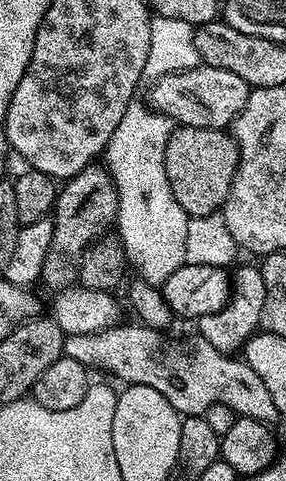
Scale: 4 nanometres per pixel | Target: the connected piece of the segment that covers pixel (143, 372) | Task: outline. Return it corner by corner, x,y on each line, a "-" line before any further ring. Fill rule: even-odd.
119,323
112,329
105,329
96,334
82,336
69,334
63,340
63,354
88,369
93,367
102,369
118,377
123,384
155,388
160,395
168,399
168,403
171,403
181,416
203,416
215,403
227,405
236,415
238,414
238,373
242,373
242,369
249,366
244,359
217,351
216,347
199,333
192,333
186,338
176,338
145,324
133,324

